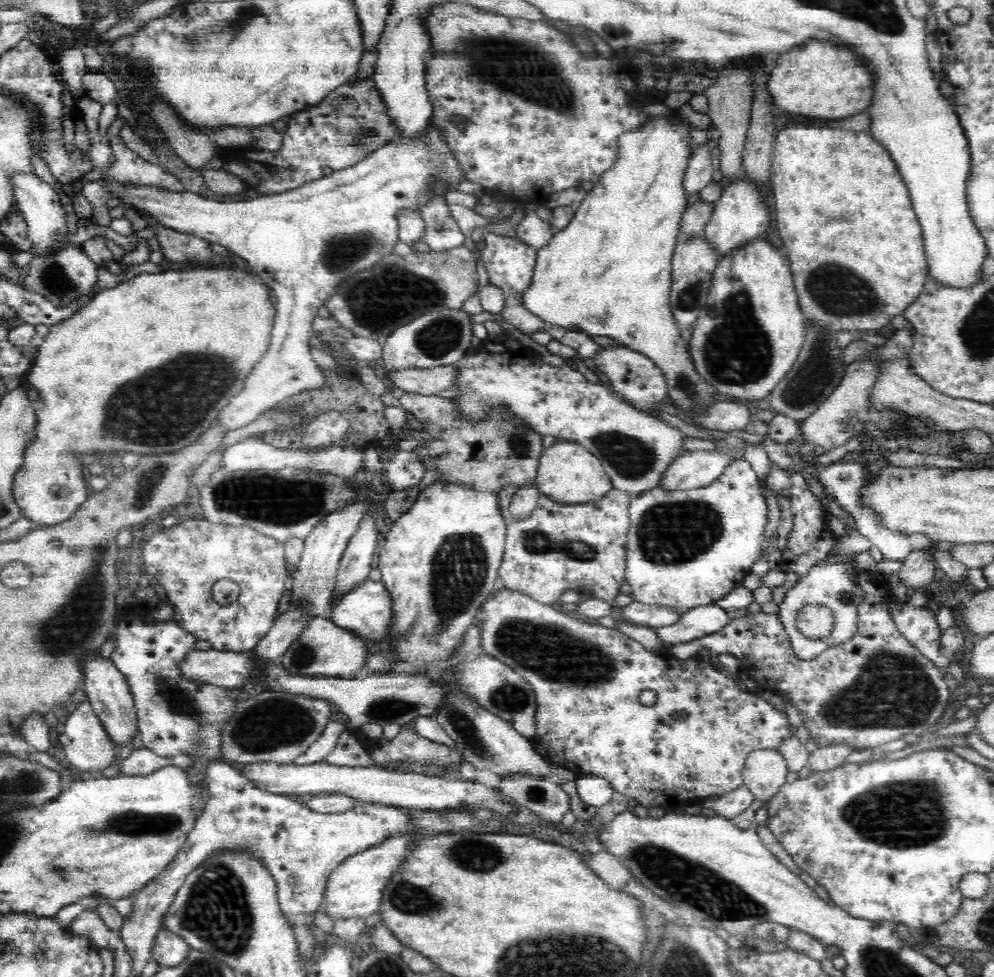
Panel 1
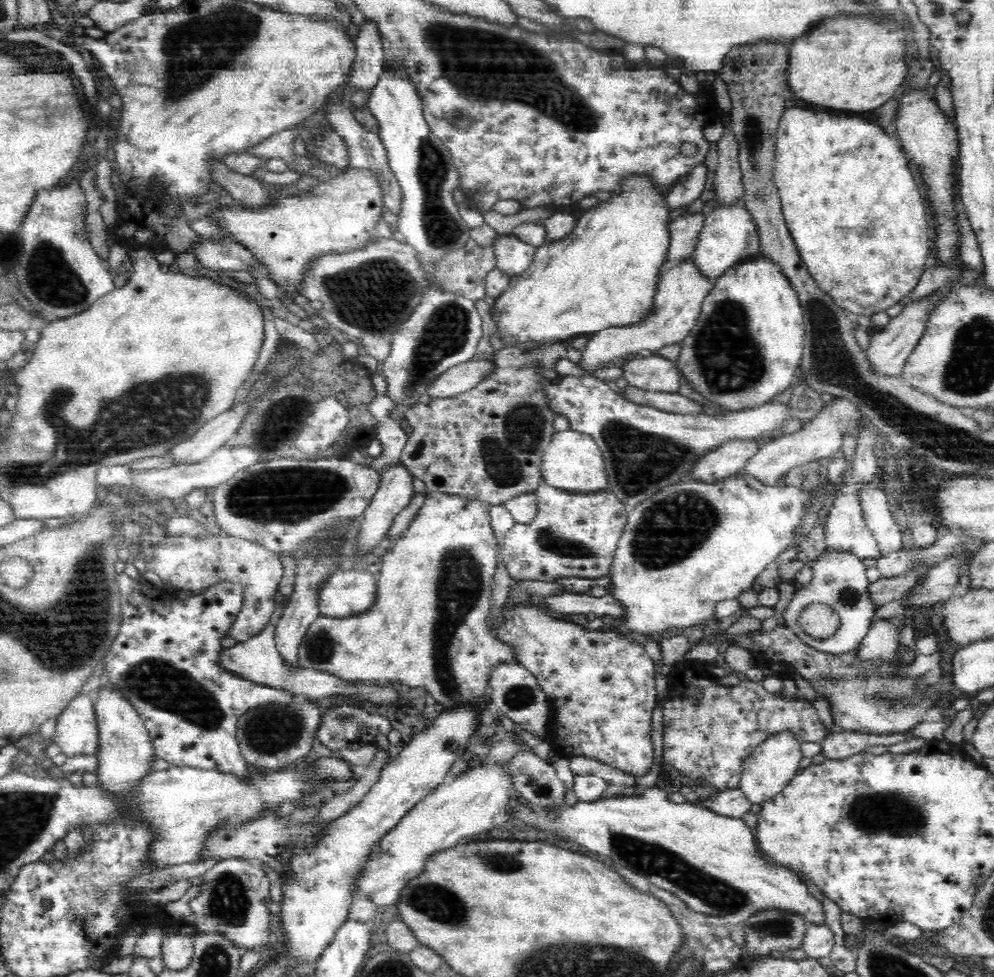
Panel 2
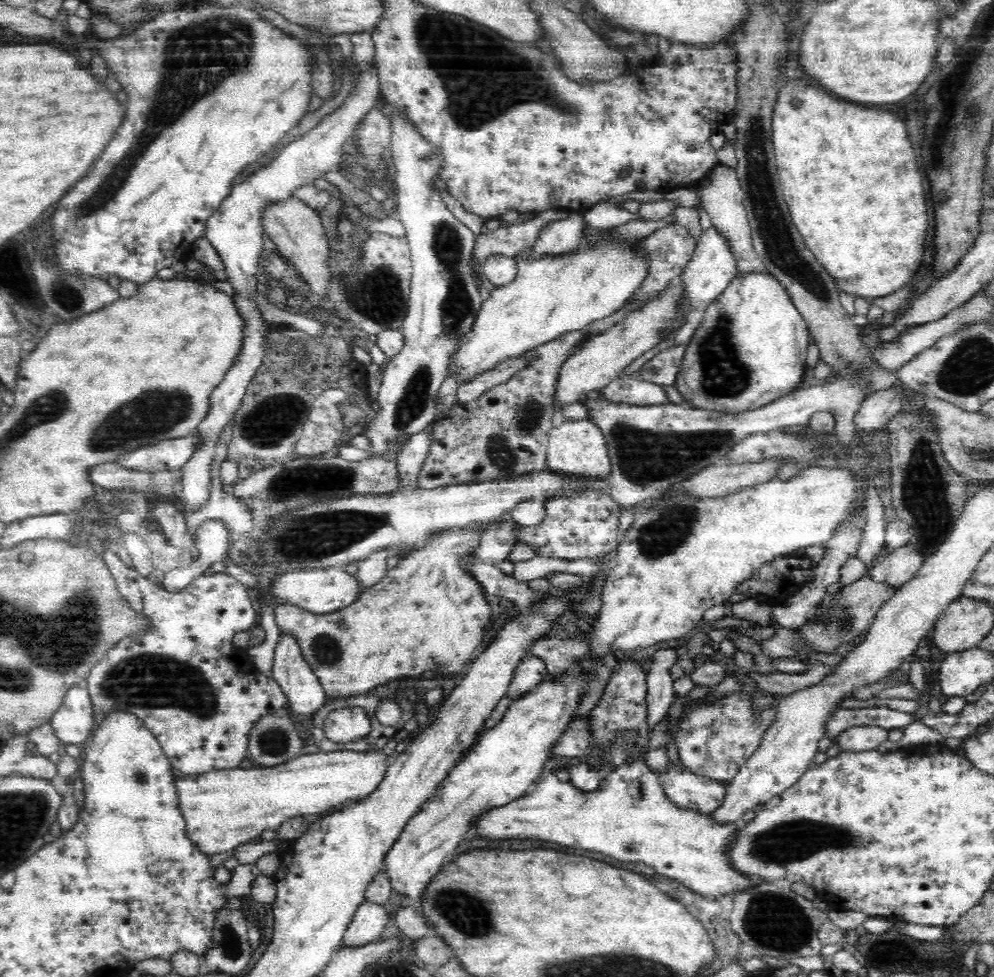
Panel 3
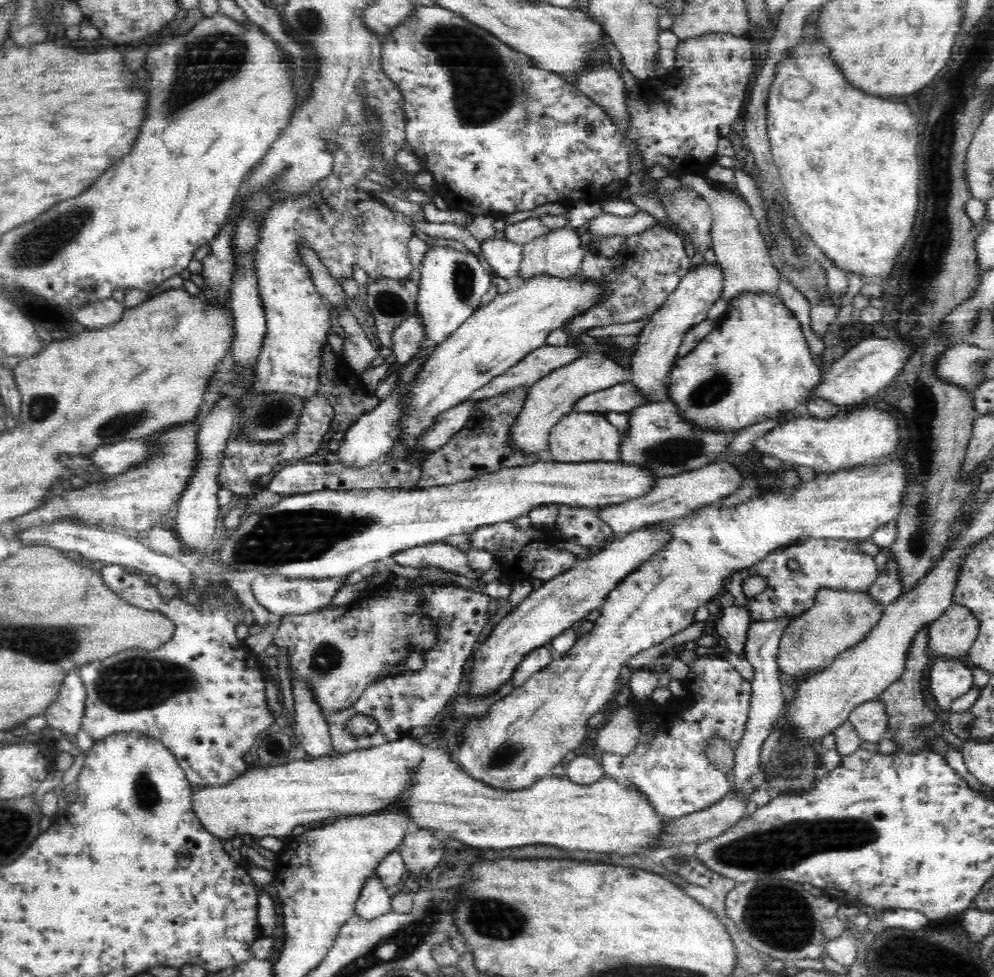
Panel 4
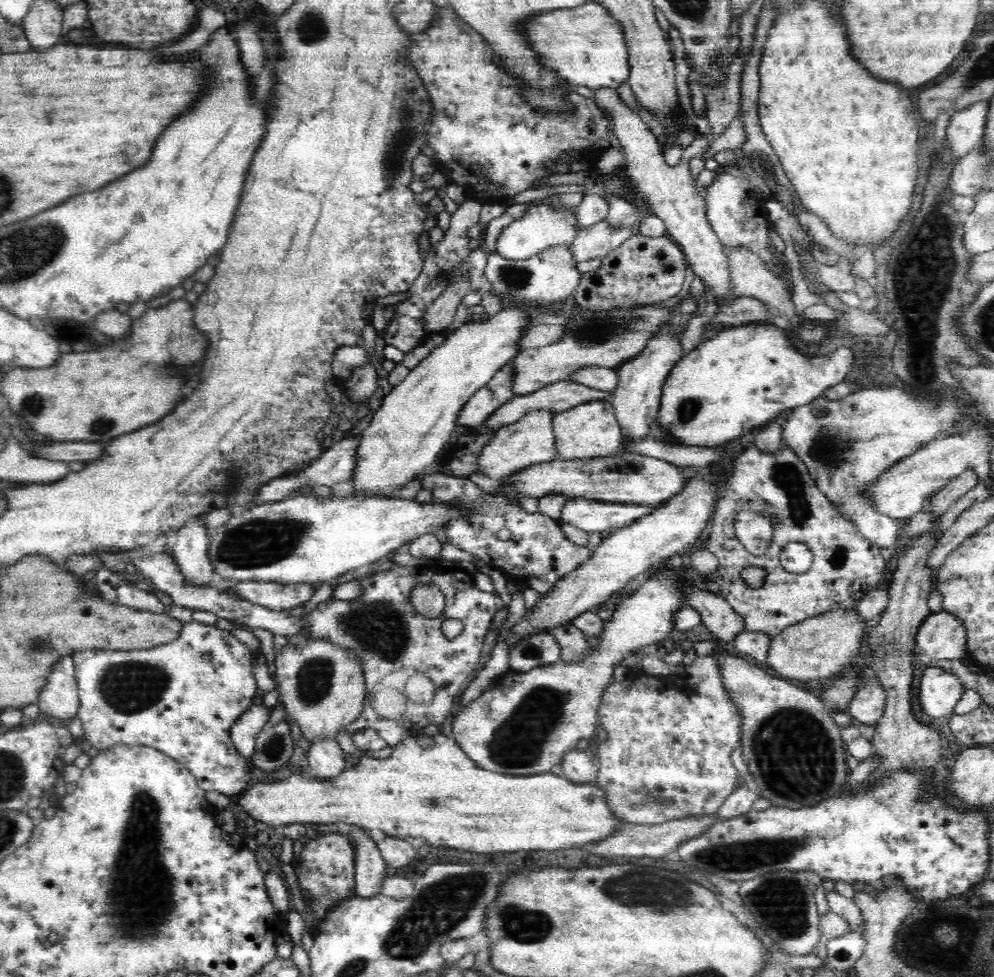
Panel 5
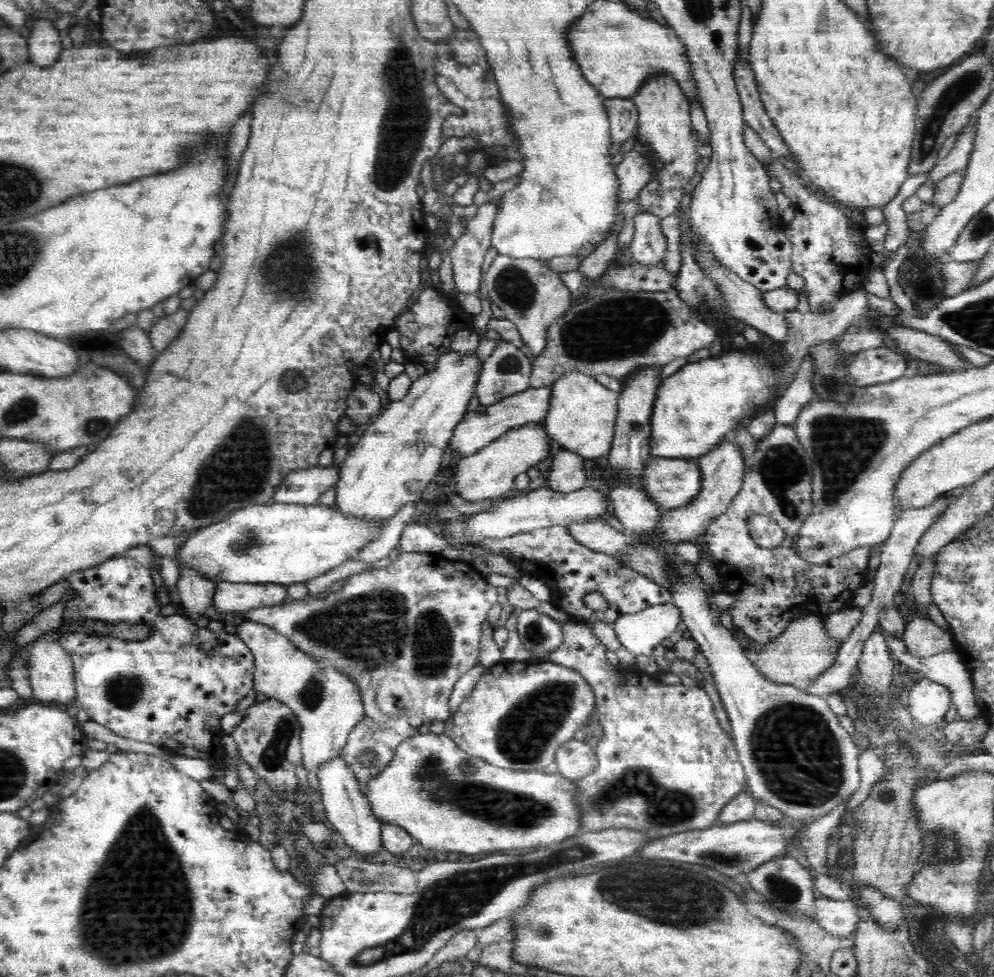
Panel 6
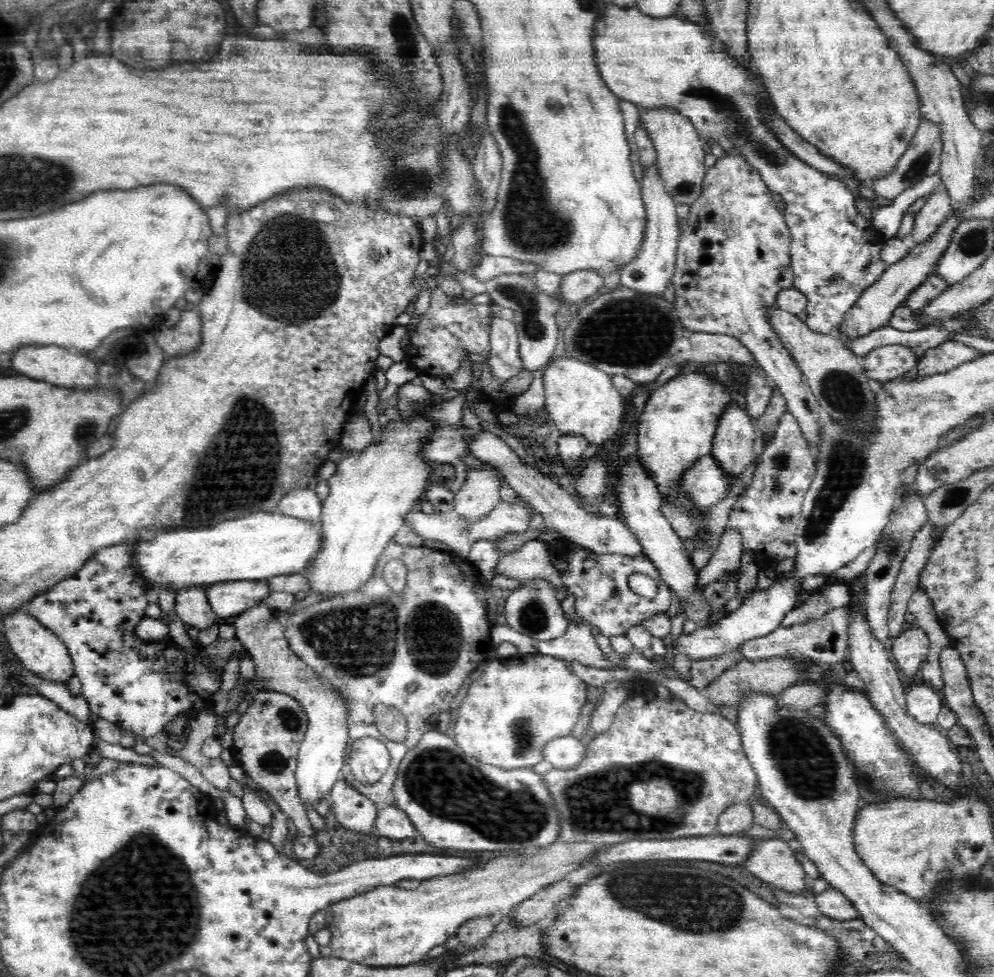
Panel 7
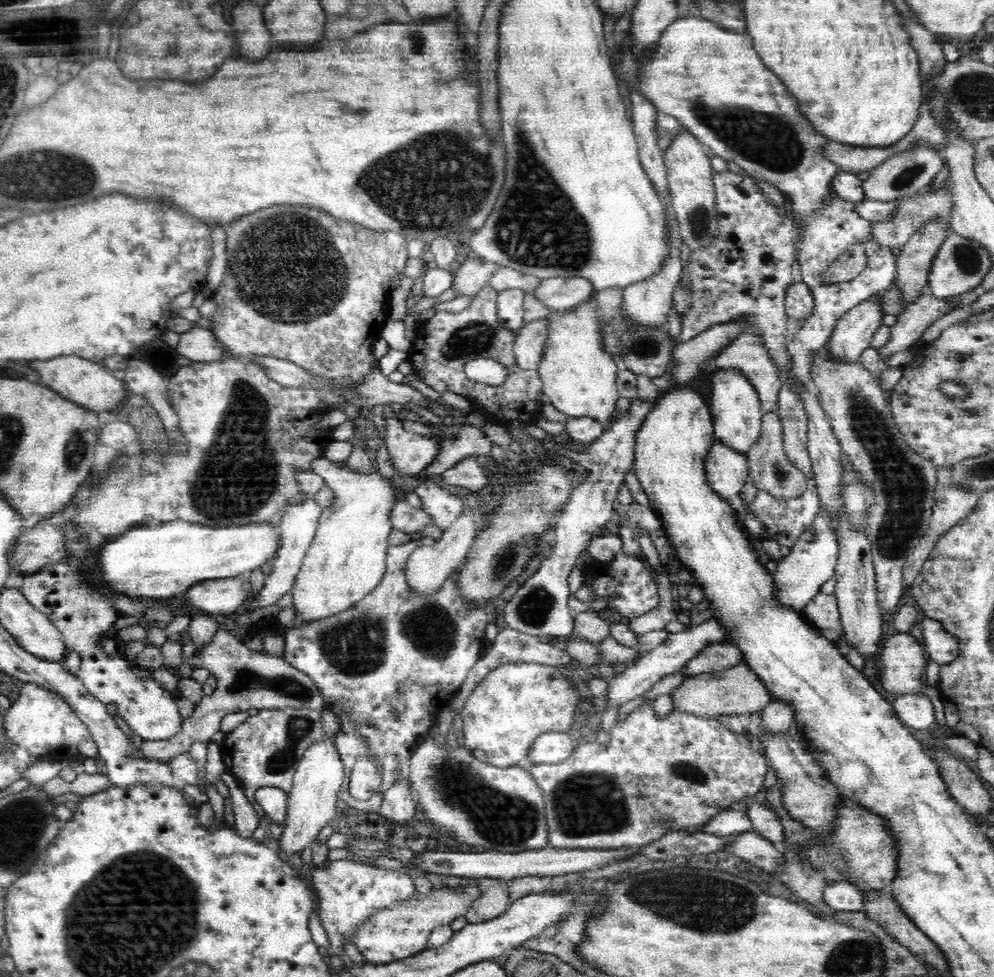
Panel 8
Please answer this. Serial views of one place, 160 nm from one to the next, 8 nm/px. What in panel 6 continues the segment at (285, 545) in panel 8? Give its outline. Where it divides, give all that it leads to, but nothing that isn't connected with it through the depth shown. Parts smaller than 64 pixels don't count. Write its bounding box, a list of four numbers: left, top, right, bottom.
[276,465,340,505]

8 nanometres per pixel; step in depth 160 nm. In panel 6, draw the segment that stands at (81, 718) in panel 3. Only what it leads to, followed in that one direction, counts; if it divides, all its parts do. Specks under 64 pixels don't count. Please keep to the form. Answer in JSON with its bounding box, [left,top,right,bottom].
[24,639,77,705]

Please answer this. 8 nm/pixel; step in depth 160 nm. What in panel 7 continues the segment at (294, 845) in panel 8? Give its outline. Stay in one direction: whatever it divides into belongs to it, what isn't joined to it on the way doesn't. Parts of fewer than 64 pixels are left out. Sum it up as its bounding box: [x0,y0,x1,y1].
[233,601,350,807]

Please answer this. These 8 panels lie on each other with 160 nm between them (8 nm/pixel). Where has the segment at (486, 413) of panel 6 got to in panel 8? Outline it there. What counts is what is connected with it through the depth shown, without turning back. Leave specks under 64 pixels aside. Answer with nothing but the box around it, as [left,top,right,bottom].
[385,419,442,476]

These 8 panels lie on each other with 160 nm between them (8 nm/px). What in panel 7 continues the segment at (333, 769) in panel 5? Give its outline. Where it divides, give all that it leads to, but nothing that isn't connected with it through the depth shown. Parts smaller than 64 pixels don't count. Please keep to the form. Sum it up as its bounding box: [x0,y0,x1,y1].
[328,777,378,833]

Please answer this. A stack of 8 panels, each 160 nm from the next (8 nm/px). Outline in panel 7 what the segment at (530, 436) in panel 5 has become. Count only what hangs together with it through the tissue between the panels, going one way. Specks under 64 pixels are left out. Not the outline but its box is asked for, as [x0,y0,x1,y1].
[455,462,502,522]

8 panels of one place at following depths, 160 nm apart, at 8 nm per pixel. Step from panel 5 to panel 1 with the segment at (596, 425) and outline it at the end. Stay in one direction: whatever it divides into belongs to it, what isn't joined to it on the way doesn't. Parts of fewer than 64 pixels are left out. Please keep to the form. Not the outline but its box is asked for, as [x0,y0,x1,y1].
[535,440,613,504]

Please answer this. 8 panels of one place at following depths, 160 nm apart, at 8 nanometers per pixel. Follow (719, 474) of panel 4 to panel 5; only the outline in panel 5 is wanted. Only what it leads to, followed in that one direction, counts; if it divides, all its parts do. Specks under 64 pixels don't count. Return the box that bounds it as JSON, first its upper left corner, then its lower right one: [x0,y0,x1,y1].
[558,499,656,532]

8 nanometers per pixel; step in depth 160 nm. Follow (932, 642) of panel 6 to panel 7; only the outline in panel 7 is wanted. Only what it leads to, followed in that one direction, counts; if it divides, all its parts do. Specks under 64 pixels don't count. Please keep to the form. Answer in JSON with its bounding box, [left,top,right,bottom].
[891,625,930,677]

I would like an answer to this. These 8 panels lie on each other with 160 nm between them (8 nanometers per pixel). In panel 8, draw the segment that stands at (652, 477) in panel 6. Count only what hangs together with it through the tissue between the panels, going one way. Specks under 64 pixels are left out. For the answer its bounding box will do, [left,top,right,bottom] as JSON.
[704,440,749,502]

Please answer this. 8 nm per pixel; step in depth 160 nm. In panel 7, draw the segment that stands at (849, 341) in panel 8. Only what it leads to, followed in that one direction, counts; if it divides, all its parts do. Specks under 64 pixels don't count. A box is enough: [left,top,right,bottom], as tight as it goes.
[839,212,962,340]

